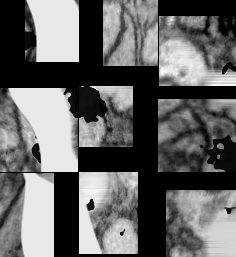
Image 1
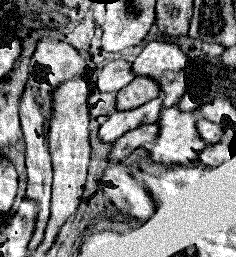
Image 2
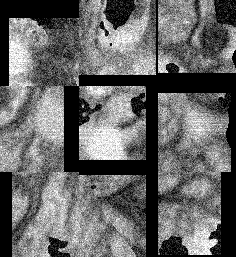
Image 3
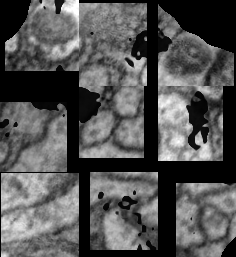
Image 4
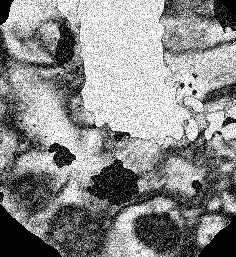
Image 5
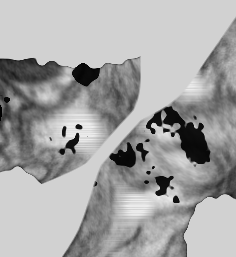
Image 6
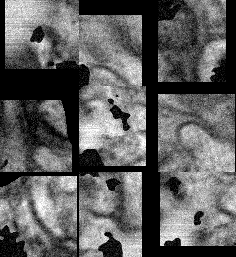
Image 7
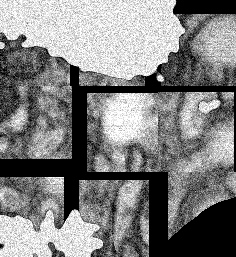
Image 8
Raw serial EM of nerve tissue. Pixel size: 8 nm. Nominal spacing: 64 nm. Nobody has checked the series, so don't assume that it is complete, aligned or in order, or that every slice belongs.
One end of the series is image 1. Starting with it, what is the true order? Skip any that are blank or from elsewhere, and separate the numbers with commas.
1, 2, 3, 4, 5, 6, 7, 8

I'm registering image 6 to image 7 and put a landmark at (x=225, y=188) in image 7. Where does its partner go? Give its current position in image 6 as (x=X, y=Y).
(x=210, y=170)

